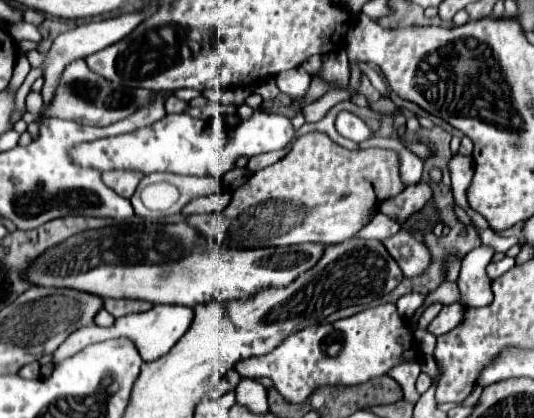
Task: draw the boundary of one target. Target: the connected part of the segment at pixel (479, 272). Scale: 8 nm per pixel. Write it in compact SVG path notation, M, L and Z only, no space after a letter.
M482 245L462 259L456 283L460 289L460 303L464 307L482 307L482 303L488 303L488 297L492 297L492 281L486 275L486 265L490 263L492 255L494 251Z

